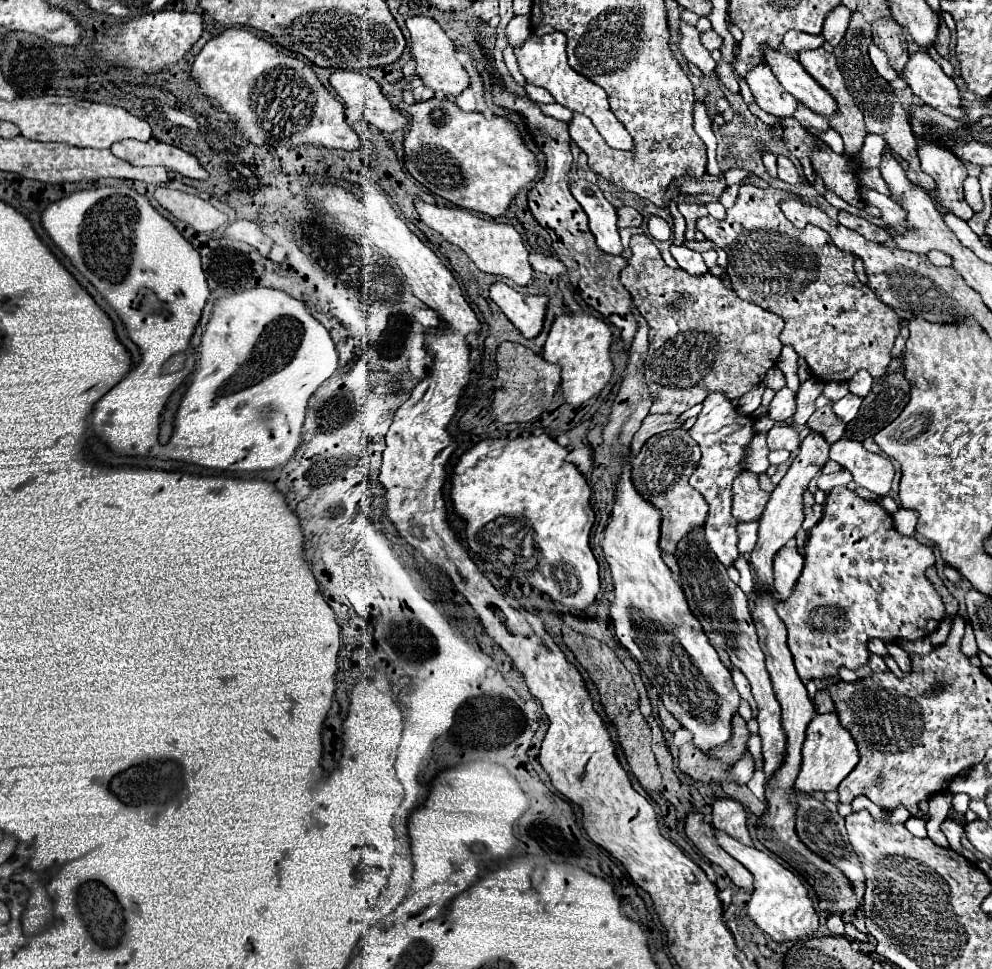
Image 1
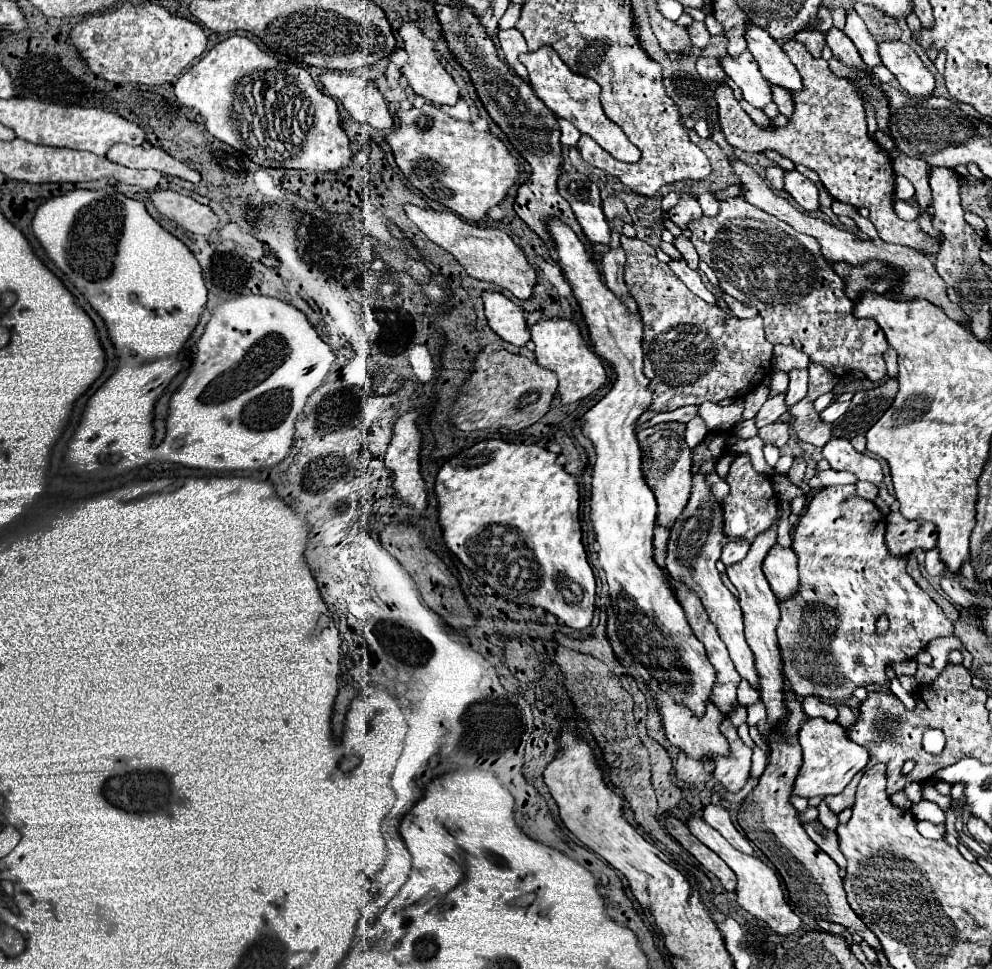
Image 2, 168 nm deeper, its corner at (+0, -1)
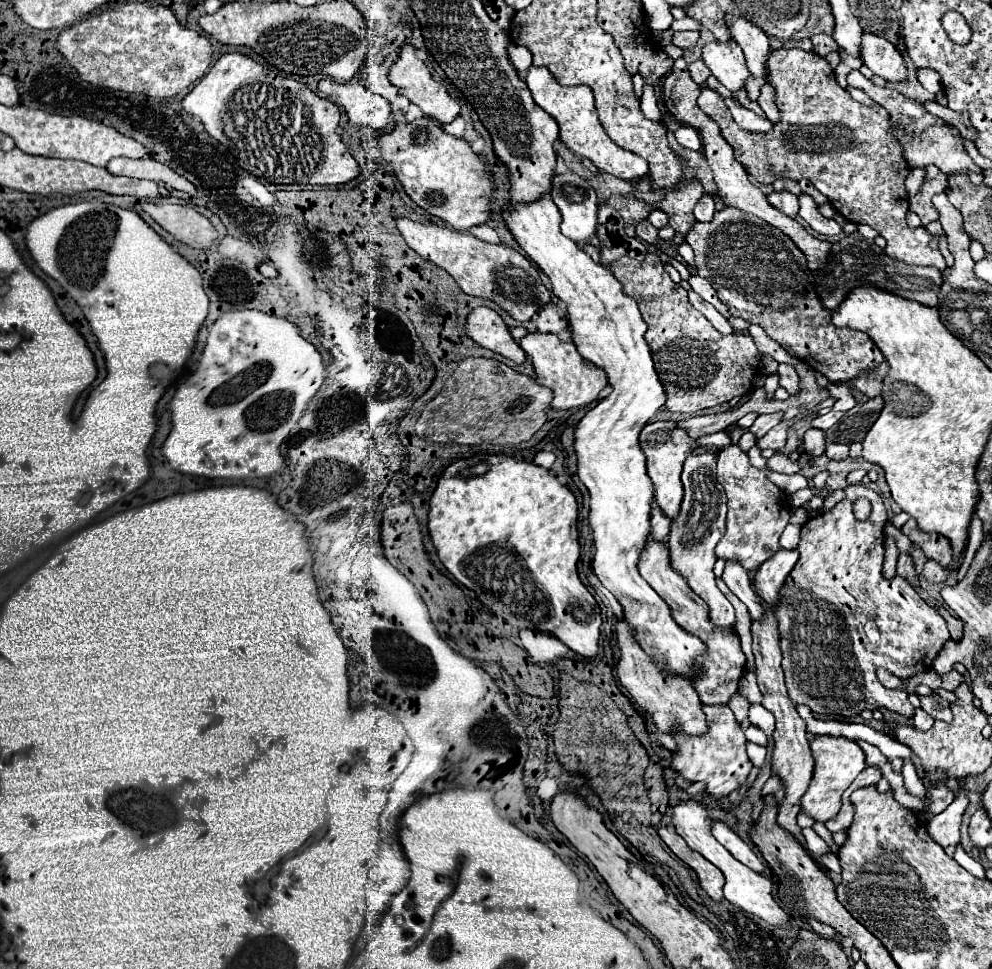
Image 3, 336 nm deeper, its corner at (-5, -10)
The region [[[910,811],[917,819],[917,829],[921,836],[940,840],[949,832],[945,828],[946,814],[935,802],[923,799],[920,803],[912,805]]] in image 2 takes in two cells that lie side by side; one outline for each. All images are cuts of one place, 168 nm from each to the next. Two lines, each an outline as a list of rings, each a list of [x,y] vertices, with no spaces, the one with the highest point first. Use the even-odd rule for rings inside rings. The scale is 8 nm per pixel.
[[[923,799],[920,803],[912,805],[910,811],[916,817],[917,821],[924,820],[936,825],[946,824],[946,814],[935,802]]]
[[[924,820],[917,821],[917,829],[921,836],[931,840],[943,839],[945,833],[949,832],[945,825],[936,825]]]

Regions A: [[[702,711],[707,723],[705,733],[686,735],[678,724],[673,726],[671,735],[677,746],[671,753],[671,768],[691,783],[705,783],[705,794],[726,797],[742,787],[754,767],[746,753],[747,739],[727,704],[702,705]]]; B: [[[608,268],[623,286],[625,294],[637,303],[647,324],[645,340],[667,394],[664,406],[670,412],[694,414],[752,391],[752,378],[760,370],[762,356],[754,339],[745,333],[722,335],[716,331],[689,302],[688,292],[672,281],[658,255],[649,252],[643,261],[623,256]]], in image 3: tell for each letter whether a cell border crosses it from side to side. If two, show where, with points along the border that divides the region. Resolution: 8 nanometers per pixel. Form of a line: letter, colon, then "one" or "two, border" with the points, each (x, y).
A: one
B: one

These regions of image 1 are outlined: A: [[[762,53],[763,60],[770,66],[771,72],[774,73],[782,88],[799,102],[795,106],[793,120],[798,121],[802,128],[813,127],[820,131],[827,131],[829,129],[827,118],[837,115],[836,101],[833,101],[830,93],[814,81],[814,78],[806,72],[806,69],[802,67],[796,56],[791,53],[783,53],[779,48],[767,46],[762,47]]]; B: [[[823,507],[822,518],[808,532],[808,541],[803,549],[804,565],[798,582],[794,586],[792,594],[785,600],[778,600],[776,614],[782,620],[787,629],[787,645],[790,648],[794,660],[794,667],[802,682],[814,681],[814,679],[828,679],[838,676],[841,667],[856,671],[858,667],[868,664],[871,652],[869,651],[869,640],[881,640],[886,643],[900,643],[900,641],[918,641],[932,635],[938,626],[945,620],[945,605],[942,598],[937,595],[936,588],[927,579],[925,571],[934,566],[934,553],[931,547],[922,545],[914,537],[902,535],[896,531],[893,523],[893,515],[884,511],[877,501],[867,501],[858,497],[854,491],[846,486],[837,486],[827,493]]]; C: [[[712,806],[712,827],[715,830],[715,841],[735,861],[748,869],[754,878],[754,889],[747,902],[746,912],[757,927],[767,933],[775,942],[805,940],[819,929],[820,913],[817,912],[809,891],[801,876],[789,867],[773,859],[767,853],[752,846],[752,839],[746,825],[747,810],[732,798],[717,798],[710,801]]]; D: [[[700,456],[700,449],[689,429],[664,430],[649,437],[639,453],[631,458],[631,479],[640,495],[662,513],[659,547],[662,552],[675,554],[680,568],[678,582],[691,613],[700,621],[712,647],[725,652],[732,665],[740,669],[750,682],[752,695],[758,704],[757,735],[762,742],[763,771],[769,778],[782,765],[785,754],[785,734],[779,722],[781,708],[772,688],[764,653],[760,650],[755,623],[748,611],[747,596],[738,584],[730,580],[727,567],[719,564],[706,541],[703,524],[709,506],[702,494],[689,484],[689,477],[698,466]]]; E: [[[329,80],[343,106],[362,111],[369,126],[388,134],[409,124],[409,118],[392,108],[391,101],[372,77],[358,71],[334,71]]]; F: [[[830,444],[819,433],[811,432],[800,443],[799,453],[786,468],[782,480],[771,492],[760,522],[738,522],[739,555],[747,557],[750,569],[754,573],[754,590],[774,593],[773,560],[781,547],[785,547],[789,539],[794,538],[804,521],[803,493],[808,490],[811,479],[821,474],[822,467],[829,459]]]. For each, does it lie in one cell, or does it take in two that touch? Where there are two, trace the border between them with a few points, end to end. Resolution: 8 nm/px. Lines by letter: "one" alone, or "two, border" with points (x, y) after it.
A: two, border (799, 104), (804, 104), (815, 112), (827, 117)
B: one
C: two, border (715, 830), (722, 830), (734, 839), (751, 846)
D: two, border (702, 526), (698, 525), (690, 529), (676, 543), (675, 553)
E: one
F: two, border (759, 522), (755, 545), (747, 557)

